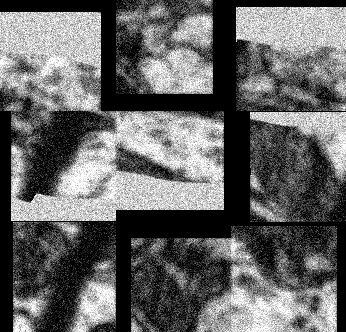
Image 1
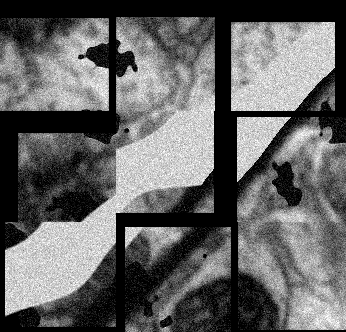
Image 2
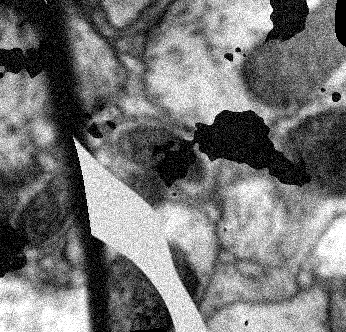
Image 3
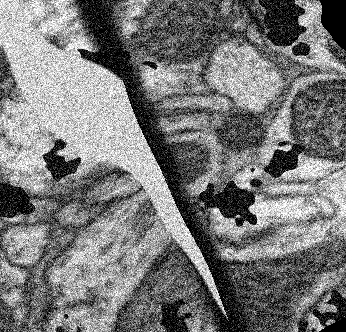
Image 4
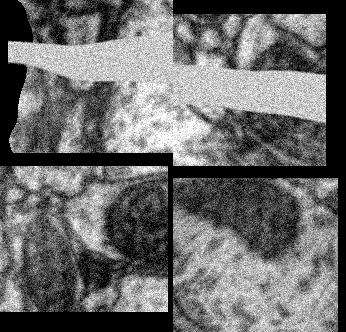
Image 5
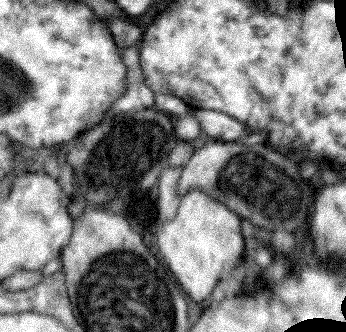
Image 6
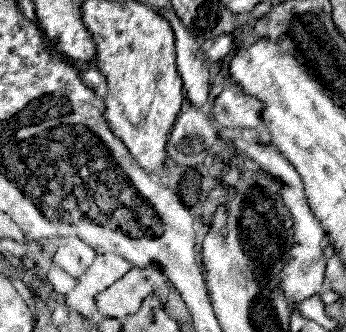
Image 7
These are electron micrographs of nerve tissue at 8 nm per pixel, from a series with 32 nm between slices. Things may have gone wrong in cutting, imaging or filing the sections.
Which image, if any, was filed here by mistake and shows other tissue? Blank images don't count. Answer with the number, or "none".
7

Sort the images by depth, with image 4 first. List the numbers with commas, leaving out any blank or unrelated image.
4, 2, 3, 1, 6, 5

